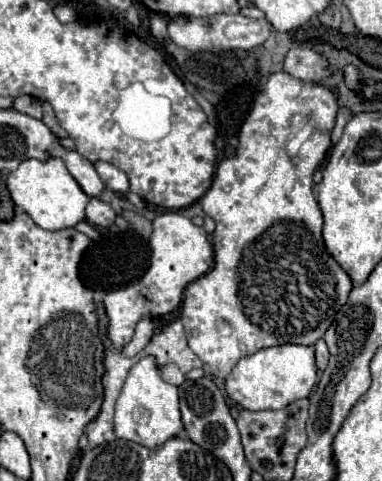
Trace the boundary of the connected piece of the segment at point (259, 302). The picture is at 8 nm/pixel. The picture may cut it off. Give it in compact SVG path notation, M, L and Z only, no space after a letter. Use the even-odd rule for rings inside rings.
M286 72L272 74L240 128L236 156L218 164L214 182L200 200L204 212L216 222L212 234L214 264L208 274L186 286L180 320L186 328L186 338L190 338L190 348L194 348L194 354L206 364L210 376L226 378L242 356L250 356L262 348L278 344L312 346L324 336L352 290L348 274L326 252L322 240L322 212L312 194L312 174L330 148L330 130L334 128L336 112L338 102L330 88L302 84ZM308 120L314 122L310 138L300 146L296 156L288 156L286 142L290 142Z

